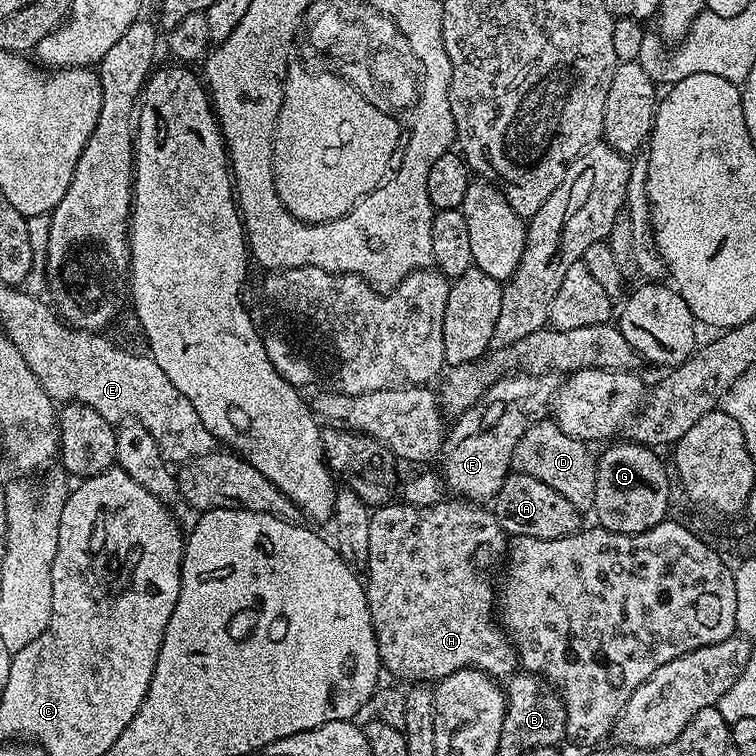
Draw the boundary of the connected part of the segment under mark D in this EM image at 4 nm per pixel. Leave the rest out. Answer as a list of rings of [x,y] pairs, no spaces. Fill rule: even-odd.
[[[551,419],[539,420],[522,438],[518,438],[518,446],[514,446],[512,468],[536,476],[546,486],[558,490],[562,498],[567,498],[575,508],[588,510],[594,502],[594,482],[596,481],[597,457],[585,441],[570,438],[570,434],[562,434],[562,430]]]

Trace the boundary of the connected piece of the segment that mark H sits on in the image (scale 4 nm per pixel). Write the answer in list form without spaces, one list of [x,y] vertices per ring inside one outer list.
[[[448,498],[439,504],[431,504],[425,508],[419,508],[416,504],[393,502],[384,504],[375,509],[370,518],[370,558],[366,569],[366,591],[368,605],[370,606],[370,622],[374,626],[374,634],[378,642],[378,654],[385,673],[397,676],[400,680],[412,680],[408,682],[439,682],[445,680],[450,674],[454,674],[463,668],[476,668],[479,672],[487,672],[493,678],[507,678],[517,671],[518,657],[516,650],[509,640],[507,632],[500,627],[495,619],[488,620],[488,615],[493,615],[494,601],[498,592],[492,589],[492,576],[488,571],[495,560],[503,561],[506,556],[506,533],[498,521],[495,511],[486,509],[479,503],[463,498]]]

